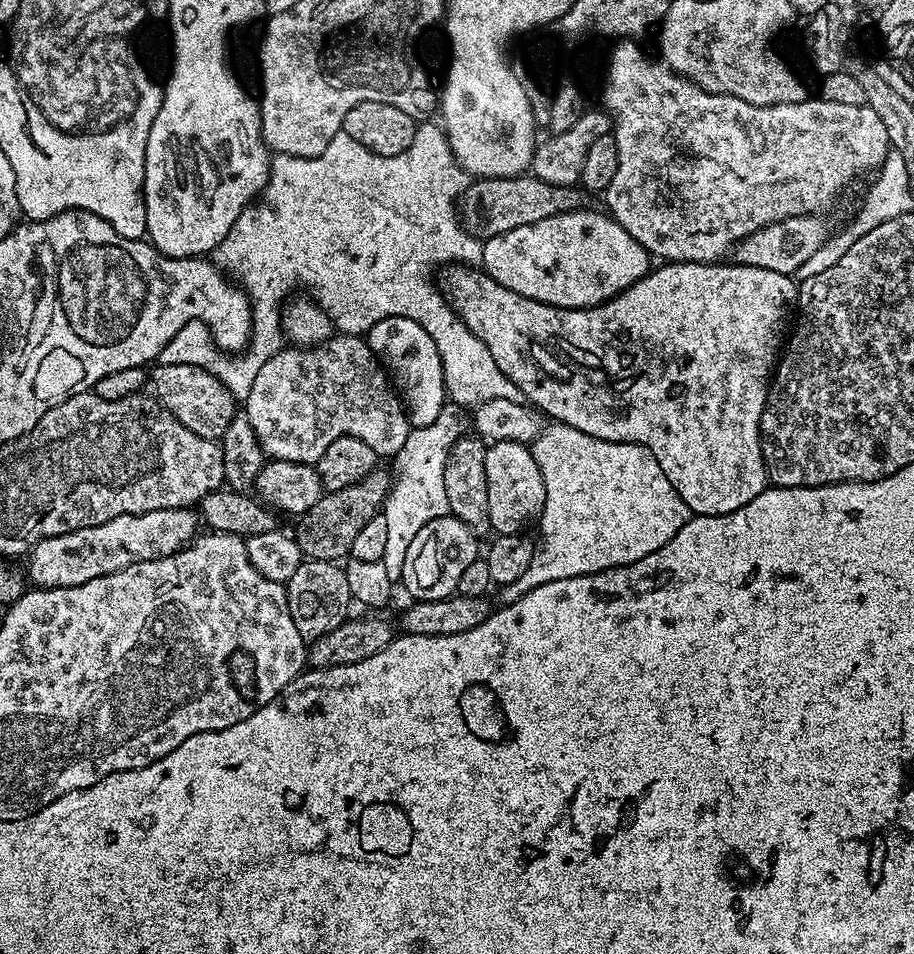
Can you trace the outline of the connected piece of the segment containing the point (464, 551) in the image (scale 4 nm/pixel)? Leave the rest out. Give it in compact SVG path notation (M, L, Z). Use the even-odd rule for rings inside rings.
M449 514L438 517L426 526L422 526L418 534L414 534L414 542L410 542L410 550L406 550L405 566L400 572L400 580L406 591L417 600L444 600L453 595L458 586L458 578L470 562L478 558L476 552L477 537L463 522Z

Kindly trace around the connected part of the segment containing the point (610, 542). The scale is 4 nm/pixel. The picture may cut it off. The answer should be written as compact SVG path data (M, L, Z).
M559 422L549 425L530 445L546 486L546 506L538 521L540 540L538 536L538 547L530 566L526 566L526 574L522 574L518 582L505 584L499 589L504 602L525 596L546 582L558 582L558 578L589 576L638 562L638 558L646 558L646 554L654 554L654 550L666 546L666 542L670 542L670 538L674 538L690 518L686 502L682 502L678 490L670 486L670 478L662 474L662 466L658 466L658 458L654 458L650 450L640 444L594 438L590 434L582 434L582 430L574 430L574 426Z

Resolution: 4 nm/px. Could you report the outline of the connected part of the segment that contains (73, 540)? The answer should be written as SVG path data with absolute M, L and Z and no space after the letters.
M163 508L142 514L122 514L98 526L40 540L27 553L26 576L31 583L33 580L36 588L82 586L82 582L114 574L126 566L181 552L196 539L196 527L201 527L201 524L201 517L192 508Z

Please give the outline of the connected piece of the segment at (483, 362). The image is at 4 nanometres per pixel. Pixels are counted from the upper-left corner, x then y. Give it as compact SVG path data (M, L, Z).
M449 302L444 308L432 308L432 332L429 336L434 339L439 357L443 360L445 391L454 404L462 408L477 408L488 401L498 398L510 401L512 394L522 394L522 390L508 392L508 386L511 386L512 382L498 370L497 363L494 362L486 344L457 318Z

